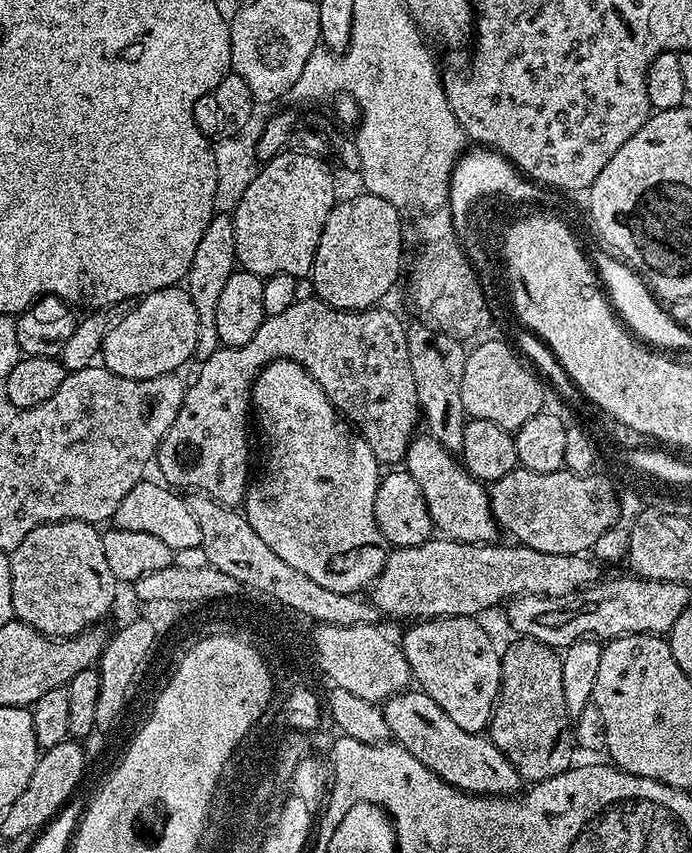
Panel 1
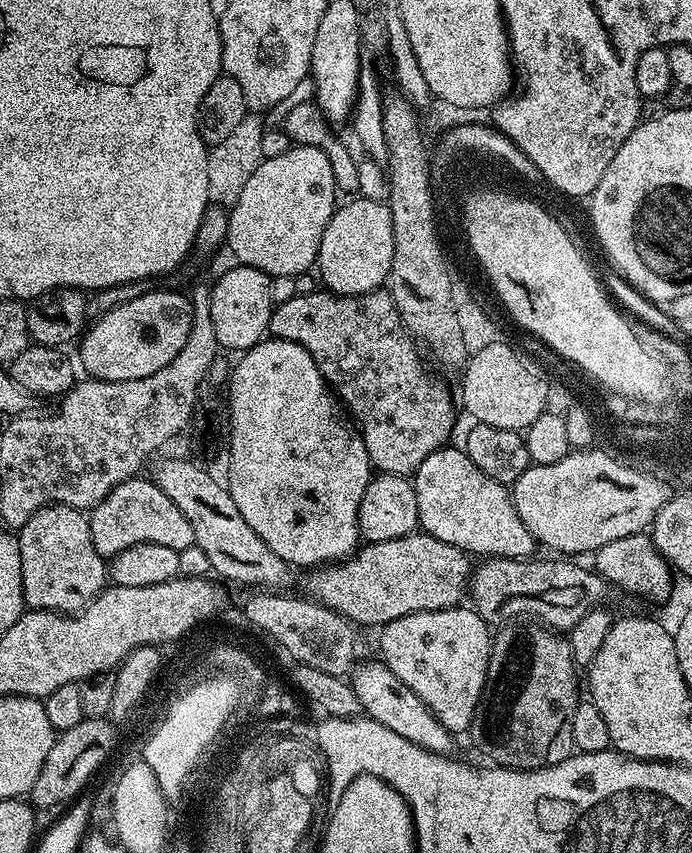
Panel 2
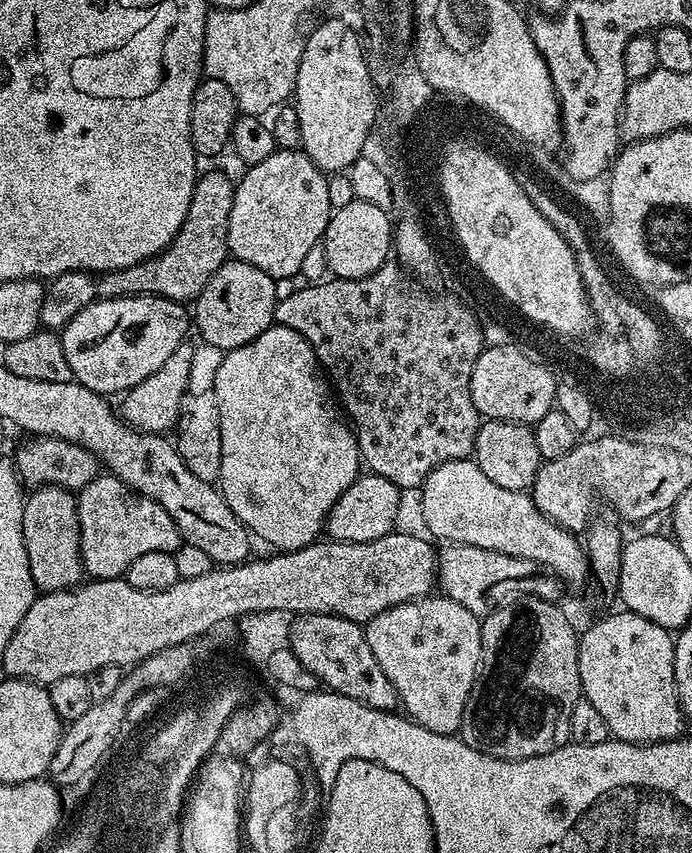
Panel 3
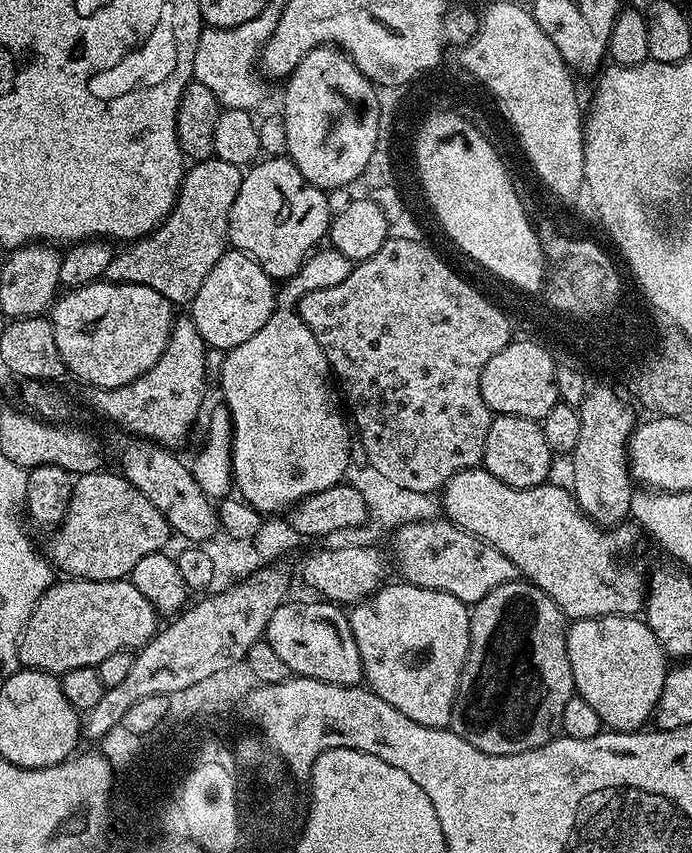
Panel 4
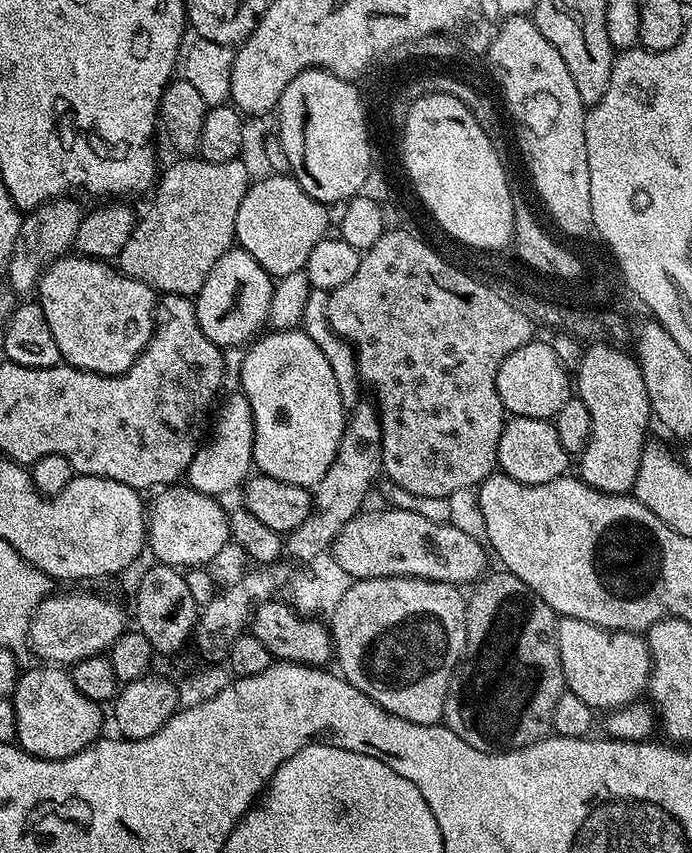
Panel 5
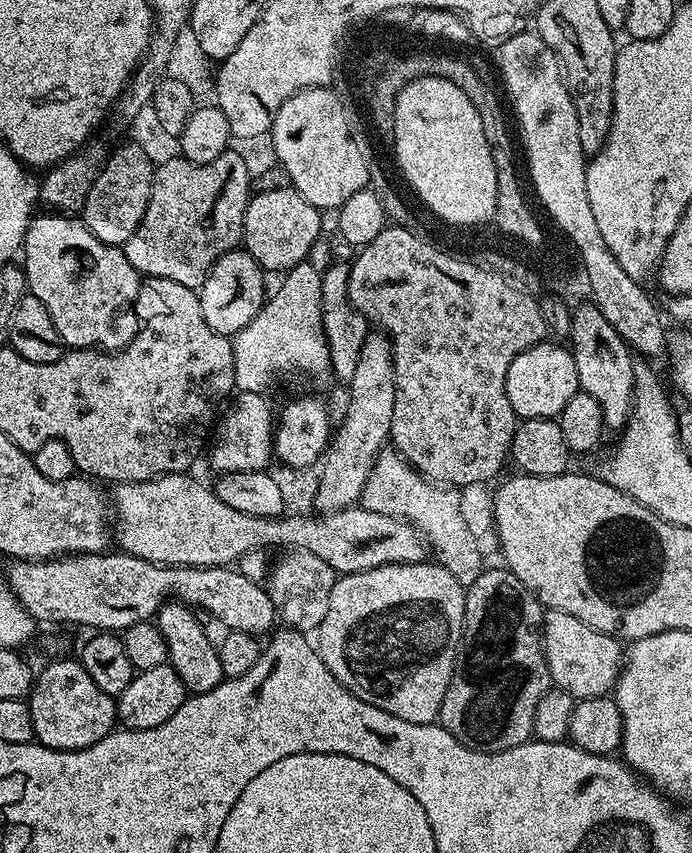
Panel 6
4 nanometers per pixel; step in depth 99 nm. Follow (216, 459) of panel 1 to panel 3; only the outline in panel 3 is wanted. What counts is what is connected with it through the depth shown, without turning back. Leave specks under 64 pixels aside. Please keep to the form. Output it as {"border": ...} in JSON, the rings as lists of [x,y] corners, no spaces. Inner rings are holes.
{"border":[[[388,267],[383,270],[378,269],[374,274],[357,280],[328,278],[325,284],[312,284],[309,288],[300,288],[297,292],[290,293],[289,296],[281,295],[276,301],[275,323],[302,334],[302,338],[306,338],[306,342],[310,342],[316,355],[316,361],[326,373],[327,379],[330,381],[331,387],[355,431],[363,467],[371,475],[381,476],[394,482],[397,488],[401,490],[419,489],[430,474],[430,470],[434,470],[446,462],[469,459],[473,455],[475,438],[482,423],[480,411],[474,406],[474,398],[470,398],[468,387],[471,382],[469,369],[472,359],[476,357],[476,350],[483,336],[476,330],[472,316],[460,308],[458,304],[453,304],[452,300],[429,300],[429,297],[428,292],[413,293],[412,295],[408,295],[406,291],[400,292],[399,272],[396,268]]]}

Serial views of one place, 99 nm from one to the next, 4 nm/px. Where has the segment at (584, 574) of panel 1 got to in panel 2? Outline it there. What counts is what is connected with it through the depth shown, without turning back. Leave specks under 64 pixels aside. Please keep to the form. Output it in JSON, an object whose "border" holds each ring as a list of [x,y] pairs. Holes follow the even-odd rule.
{"border":[[[417,530],[411,536],[394,538],[377,544],[365,543],[357,547],[351,556],[339,562],[311,569],[307,573],[307,595],[316,603],[339,612],[357,626],[365,626],[364,624],[383,626],[394,622],[394,618],[402,618],[406,614],[457,607],[463,601],[460,600],[463,596],[465,599],[473,571],[474,564],[469,553],[446,542],[438,542],[438,538]]]}

